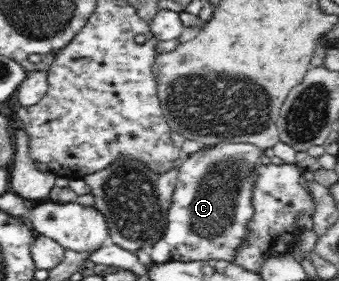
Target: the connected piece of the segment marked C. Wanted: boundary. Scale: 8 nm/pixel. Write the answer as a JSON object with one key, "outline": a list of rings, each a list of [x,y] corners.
{"outline":[[[218,144],[215,147],[205,147],[194,155],[184,156],[179,163],[178,183],[168,209],[168,223],[161,239],[153,245],[151,258],[154,263],[202,260],[231,262],[235,259],[239,247],[245,243],[248,221],[252,219],[253,169],[260,162],[259,156],[263,151],[264,149],[250,144]]]}

